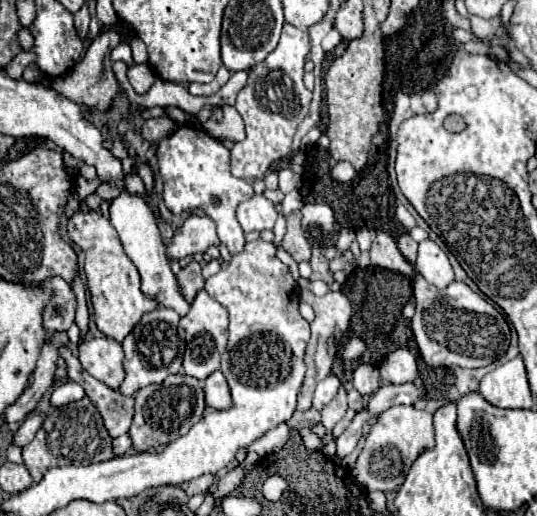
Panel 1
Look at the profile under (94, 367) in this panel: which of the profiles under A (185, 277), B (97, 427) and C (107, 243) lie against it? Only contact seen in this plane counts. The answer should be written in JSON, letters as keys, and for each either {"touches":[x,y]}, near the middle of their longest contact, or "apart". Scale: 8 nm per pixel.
{"A":"apart","B":"apart","C":{"touches":[110,338]}}

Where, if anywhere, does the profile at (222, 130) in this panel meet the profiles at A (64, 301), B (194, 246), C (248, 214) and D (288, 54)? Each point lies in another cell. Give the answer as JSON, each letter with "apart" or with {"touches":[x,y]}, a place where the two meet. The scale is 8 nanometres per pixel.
{"A":"apart","B":"apart","C":"apart","D":{"touches":[243,124]}}

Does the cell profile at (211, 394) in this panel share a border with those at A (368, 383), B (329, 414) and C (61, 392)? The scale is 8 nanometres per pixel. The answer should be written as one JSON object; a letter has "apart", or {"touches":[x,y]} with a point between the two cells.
{"A":"apart","B":"apart","C":"apart"}

